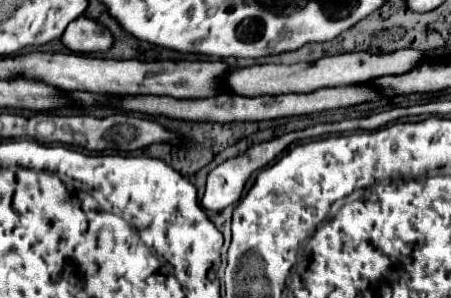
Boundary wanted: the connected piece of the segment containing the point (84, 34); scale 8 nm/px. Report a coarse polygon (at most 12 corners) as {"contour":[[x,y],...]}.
{"contour":[[79,17],[63,33],[73,53],[113,47],[113,35],[97,21]]}

